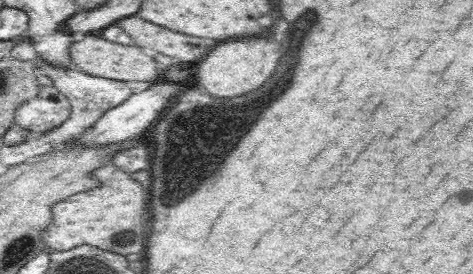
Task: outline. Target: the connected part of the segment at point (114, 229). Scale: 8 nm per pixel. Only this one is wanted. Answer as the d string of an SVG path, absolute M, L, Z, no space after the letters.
M112 163L94 173L103 181L101 187L71 195L67 203L55 207L55 221L41 235L45 245L49 245L47 249L69 251L77 245L91 245L107 251L127 251L127 255L143 251L147 219L151 219L151 191Z

